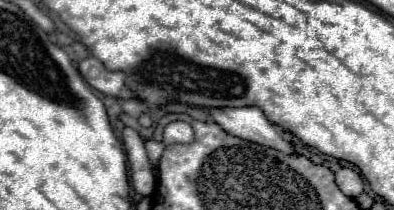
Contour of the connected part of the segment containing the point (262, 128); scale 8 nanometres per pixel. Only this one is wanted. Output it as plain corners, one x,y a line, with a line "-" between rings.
206,107
206,113
214,123
218,123
226,133
232,133
234,137
280,149
282,153
294,153
292,145
286,143
274,129
274,125
264,117
264,113
258,107

